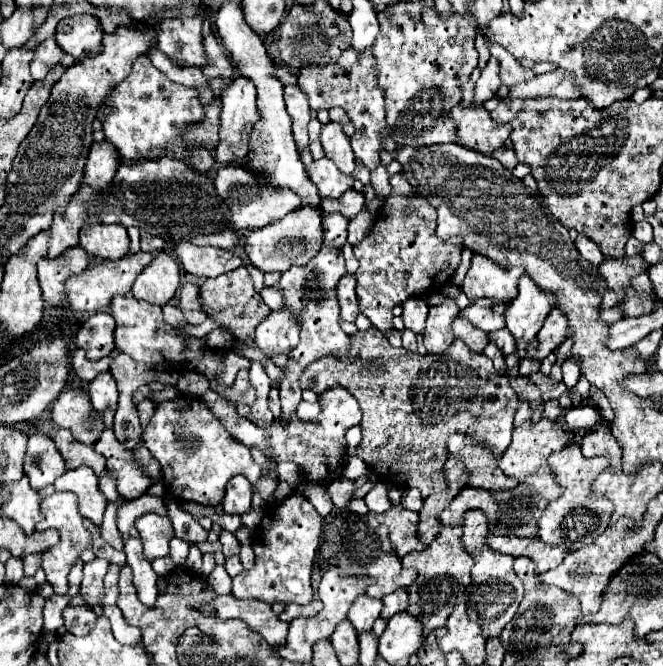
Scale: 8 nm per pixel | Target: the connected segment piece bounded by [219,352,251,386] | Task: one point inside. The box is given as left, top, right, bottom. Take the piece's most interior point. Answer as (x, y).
(233, 363)

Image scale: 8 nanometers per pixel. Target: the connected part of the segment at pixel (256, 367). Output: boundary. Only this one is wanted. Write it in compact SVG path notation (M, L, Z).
M253 364L249 372L251 372L249 380L251 380L253 388L257 390L255 404L265 402L265 408L267 408L267 396L269 396L269 390L271 390L271 380L269 380L269 376L267 376L267 372L265 372L265 368L261 364Z

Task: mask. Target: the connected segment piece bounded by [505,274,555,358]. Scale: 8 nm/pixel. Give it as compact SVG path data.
M527 274L519 280L519 294L509 304L505 324L517 338L517 352L523 358L527 344L537 336L545 316L555 308L555 296L541 290L541 286Z

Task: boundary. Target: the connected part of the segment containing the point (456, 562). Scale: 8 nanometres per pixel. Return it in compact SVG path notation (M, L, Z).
M443 526L439 536L419 552L409 552L409 556L403 556L403 564L411 566L419 572L417 580L409 586L409 614L417 616L423 622L423 632L429 634L435 628L445 626L449 614L453 612L453 604L457 598L459 584L468 586L471 584L471 569L473 558L463 546L463 530L461 526Z

